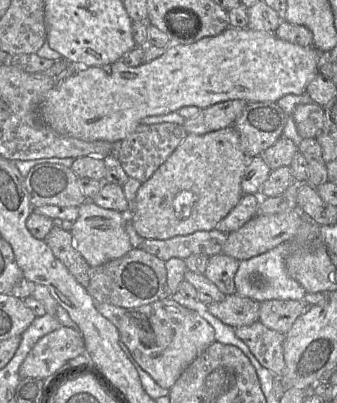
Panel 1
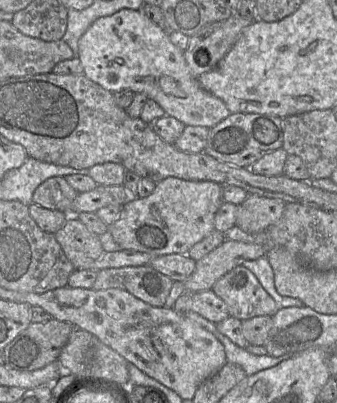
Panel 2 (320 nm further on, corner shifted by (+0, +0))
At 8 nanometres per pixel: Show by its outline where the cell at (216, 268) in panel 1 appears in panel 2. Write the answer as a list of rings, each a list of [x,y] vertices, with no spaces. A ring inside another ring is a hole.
[[[242,265],[219,279],[211,290],[224,301],[229,317],[240,321],[258,316],[273,317],[279,310],[256,276]]]

